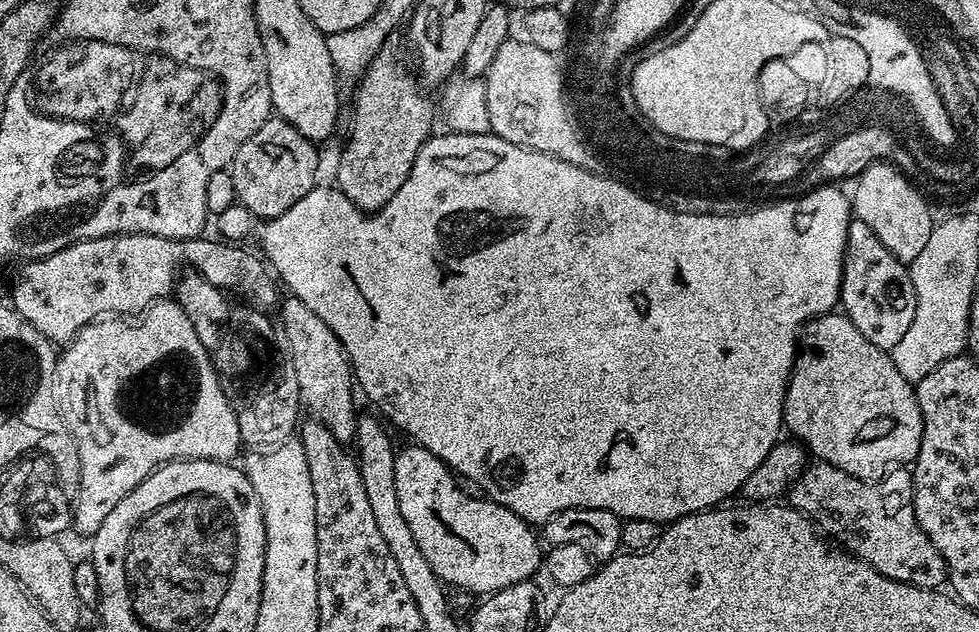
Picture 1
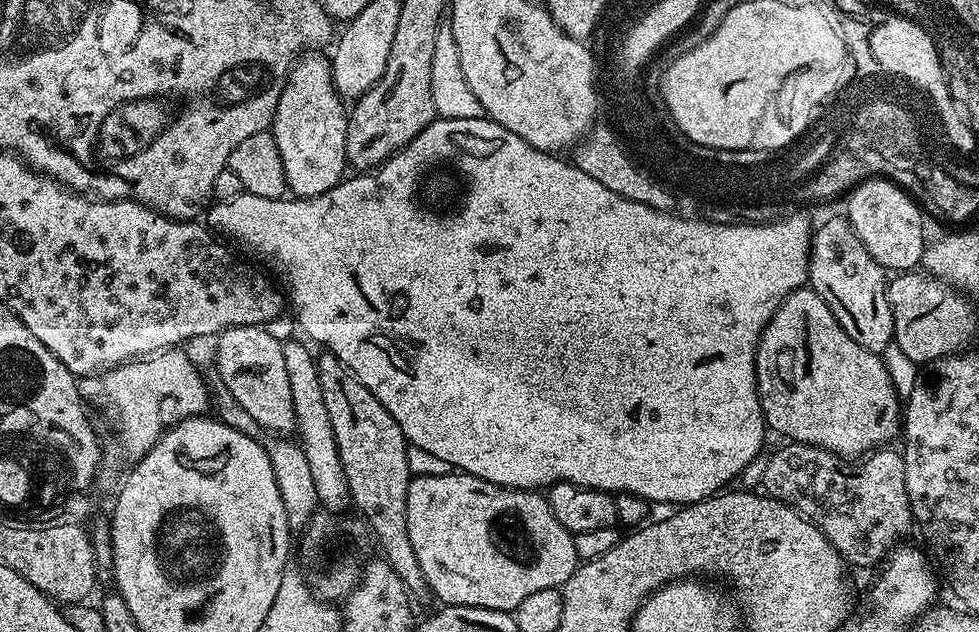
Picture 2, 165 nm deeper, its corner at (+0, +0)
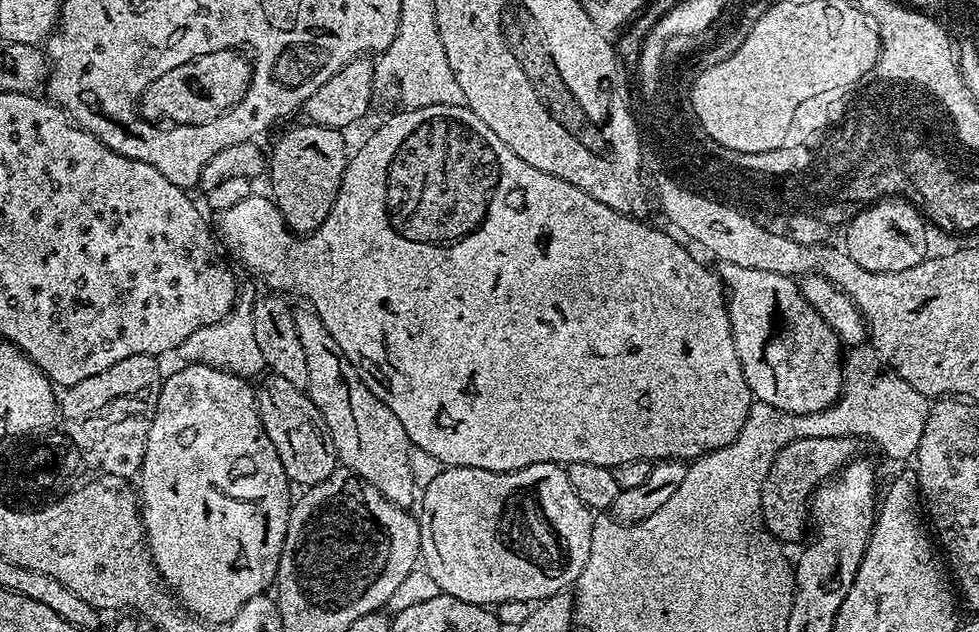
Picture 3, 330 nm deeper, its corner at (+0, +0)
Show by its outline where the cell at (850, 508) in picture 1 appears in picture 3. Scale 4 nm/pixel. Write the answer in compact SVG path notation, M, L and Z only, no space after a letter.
M803 436L779 452L774 458L774 466L770 466L770 474L766 474L762 482L760 499L760 513L764 515L764 526L770 535L785 545L799 545L805 539L810 528L810 494L815 493L825 480L837 475L857 455L856 444L857 441L850 436Z

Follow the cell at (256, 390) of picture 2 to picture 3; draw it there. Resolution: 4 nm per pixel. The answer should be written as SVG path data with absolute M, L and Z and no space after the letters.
M271 374L264 378L260 388L258 384L255 389L256 405L262 418L262 430L266 430L266 438L274 442L274 450L278 450L278 458L282 458L282 470L286 470L293 485L313 488L318 482L326 482L326 478L334 474L338 461L334 438L330 438L330 430L326 426L326 418L322 418L322 410L318 410L307 391L294 386L294 382Z

